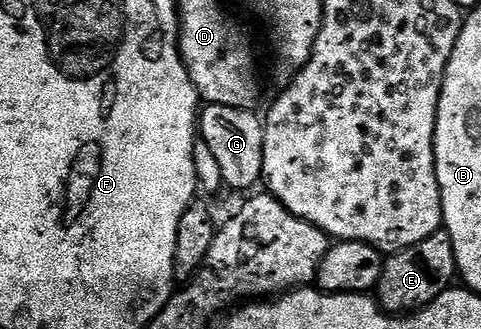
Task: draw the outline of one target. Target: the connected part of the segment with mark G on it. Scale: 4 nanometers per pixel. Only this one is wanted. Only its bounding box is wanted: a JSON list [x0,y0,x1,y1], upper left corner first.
[197,103,265,192]

